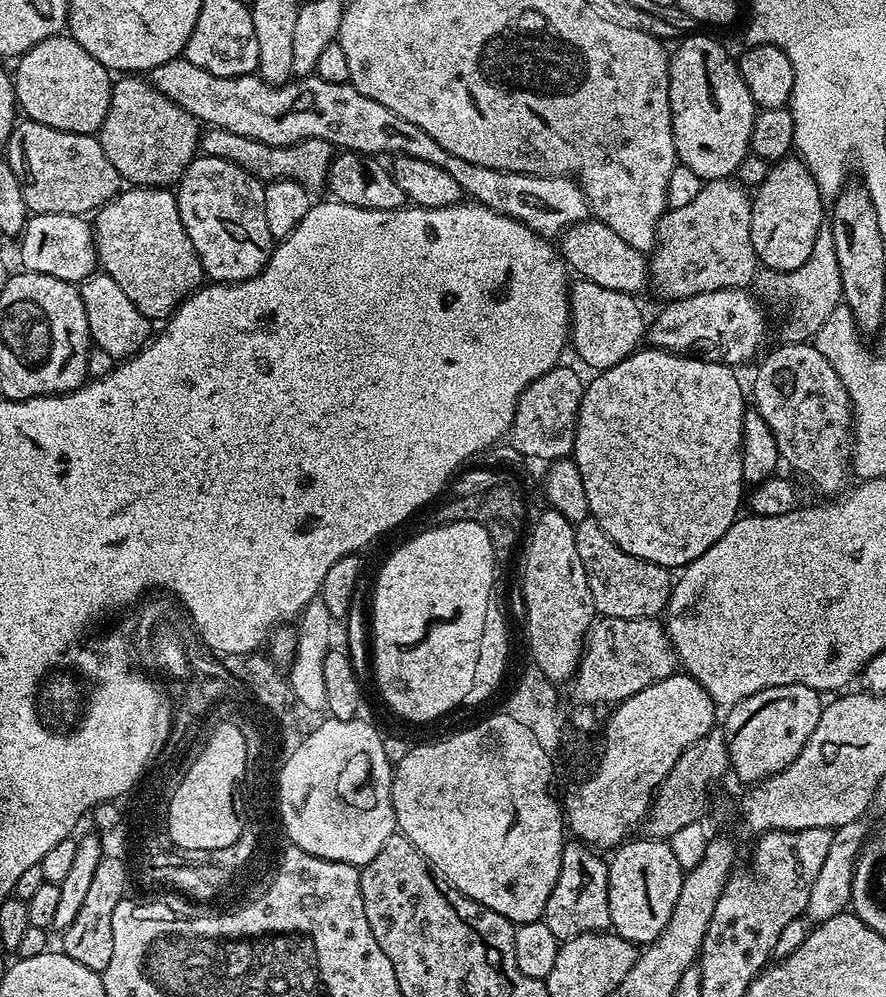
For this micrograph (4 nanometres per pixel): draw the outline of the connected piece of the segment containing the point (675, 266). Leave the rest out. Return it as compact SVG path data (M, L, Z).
M732 178L709 180L686 206L668 208L656 227L656 247L652 249L648 260L651 287L656 287L664 295L665 301L681 300L694 294L727 288L747 289L748 283L757 279L756 268L758 269L754 242L750 242L751 213L752 196L749 189Z

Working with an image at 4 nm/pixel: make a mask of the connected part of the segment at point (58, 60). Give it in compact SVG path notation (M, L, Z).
M61 34L44 39L19 57L17 64L17 68L14 68L13 84L17 105L27 119L63 132L88 135L99 133L102 122L109 113L114 82L109 69L104 68L88 50L83 50L71 35Z

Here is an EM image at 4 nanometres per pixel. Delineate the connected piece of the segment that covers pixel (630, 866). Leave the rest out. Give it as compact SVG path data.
M664 838L629 839L611 853L608 865L608 919L611 931L637 946L646 946L666 930L685 869L674 858L671 843Z

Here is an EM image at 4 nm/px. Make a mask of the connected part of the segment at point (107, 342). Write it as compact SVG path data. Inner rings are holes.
M102 270L92 272L85 280L79 281L82 306L86 306L86 316L90 334L95 347L106 350L116 362L135 356L153 335L154 328L148 319L126 298L125 292L118 287L118 282Z

